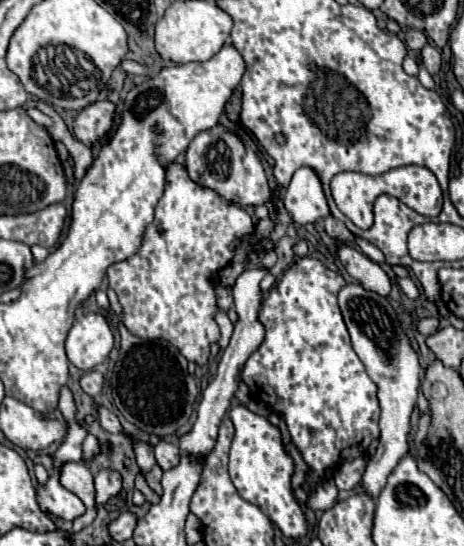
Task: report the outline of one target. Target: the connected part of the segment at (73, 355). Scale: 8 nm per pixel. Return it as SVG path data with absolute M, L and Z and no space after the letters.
M88 312L82 320L76 320L66 338L68 360L84 372L102 364L108 358L112 346L112 326L100 312Z

